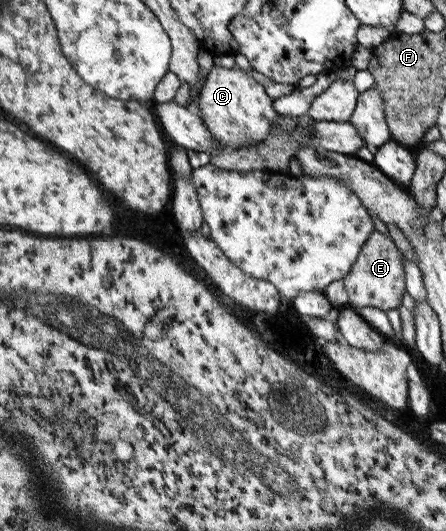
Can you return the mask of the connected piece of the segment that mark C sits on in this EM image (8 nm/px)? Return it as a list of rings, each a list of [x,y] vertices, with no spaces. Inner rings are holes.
[[[214,64],[201,87],[197,114],[213,137],[223,145],[219,153],[236,151],[238,148],[261,149],[273,123],[280,115],[272,107],[273,101],[264,86],[245,70],[236,66],[224,68]]]

